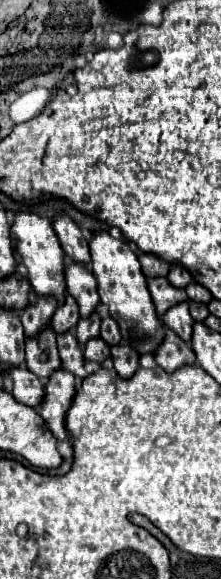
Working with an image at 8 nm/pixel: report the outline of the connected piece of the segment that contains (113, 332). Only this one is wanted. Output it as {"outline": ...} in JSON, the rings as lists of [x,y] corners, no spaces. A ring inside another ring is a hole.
{"outline":[[[106,316],[106,318],[102,320],[100,336],[102,336],[110,346],[114,346],[114,344],[118,344],[118,342],[120,342],[122,334],[120,334],[120,328],[118,328],[118,324],[116,324],[116,320],[114,320],[112,316]]]}

